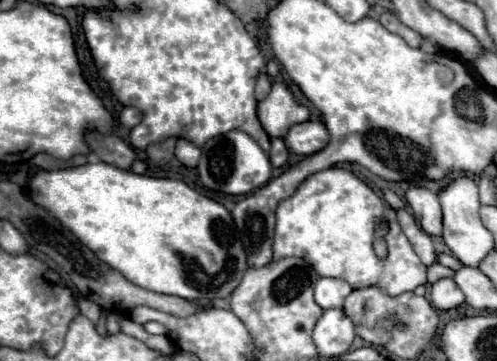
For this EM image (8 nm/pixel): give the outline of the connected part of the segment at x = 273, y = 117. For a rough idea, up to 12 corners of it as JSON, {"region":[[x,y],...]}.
{"region":[[280,81],[258,103],[258,119],[270,137],[286,137],[310,111]]}

